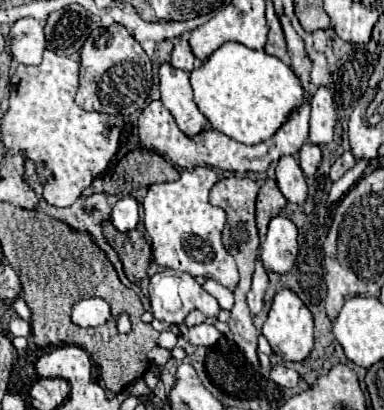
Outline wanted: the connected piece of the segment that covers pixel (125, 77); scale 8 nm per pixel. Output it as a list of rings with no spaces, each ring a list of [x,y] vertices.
[[[112,24],[88,36],[80,50],[80,88],[76,94],[80,108],[112,116],[130,116],[148,106],[150,88],[152,62],[122,24]]]

